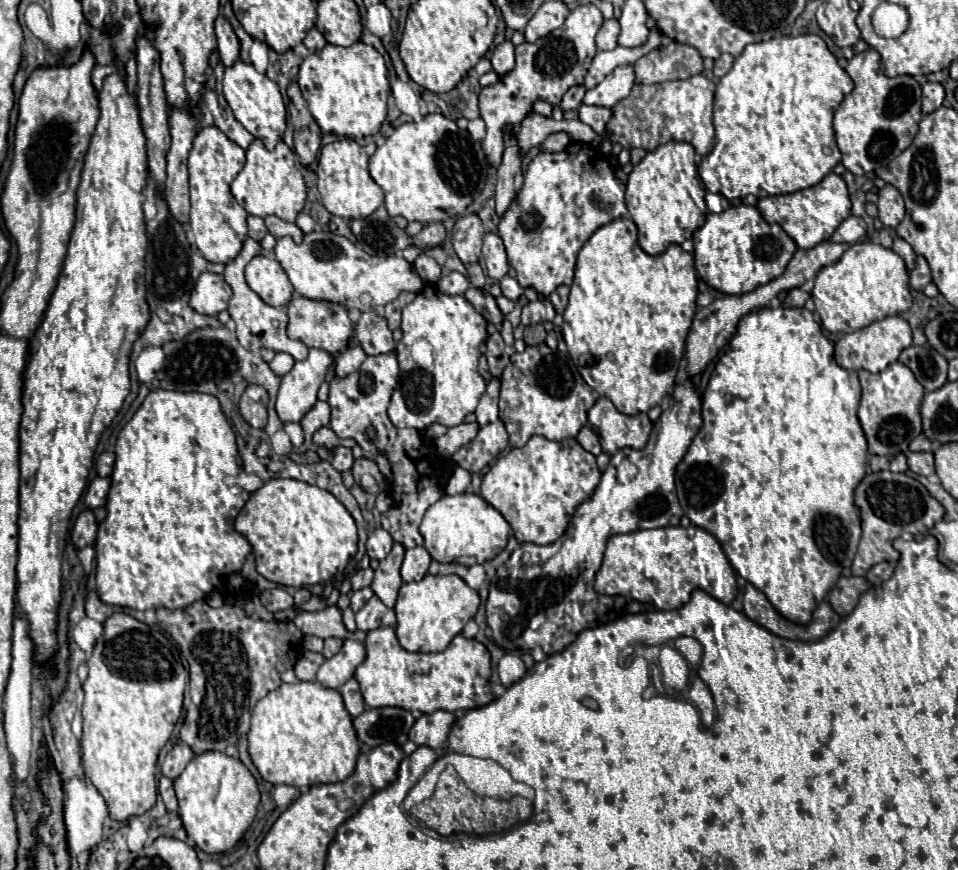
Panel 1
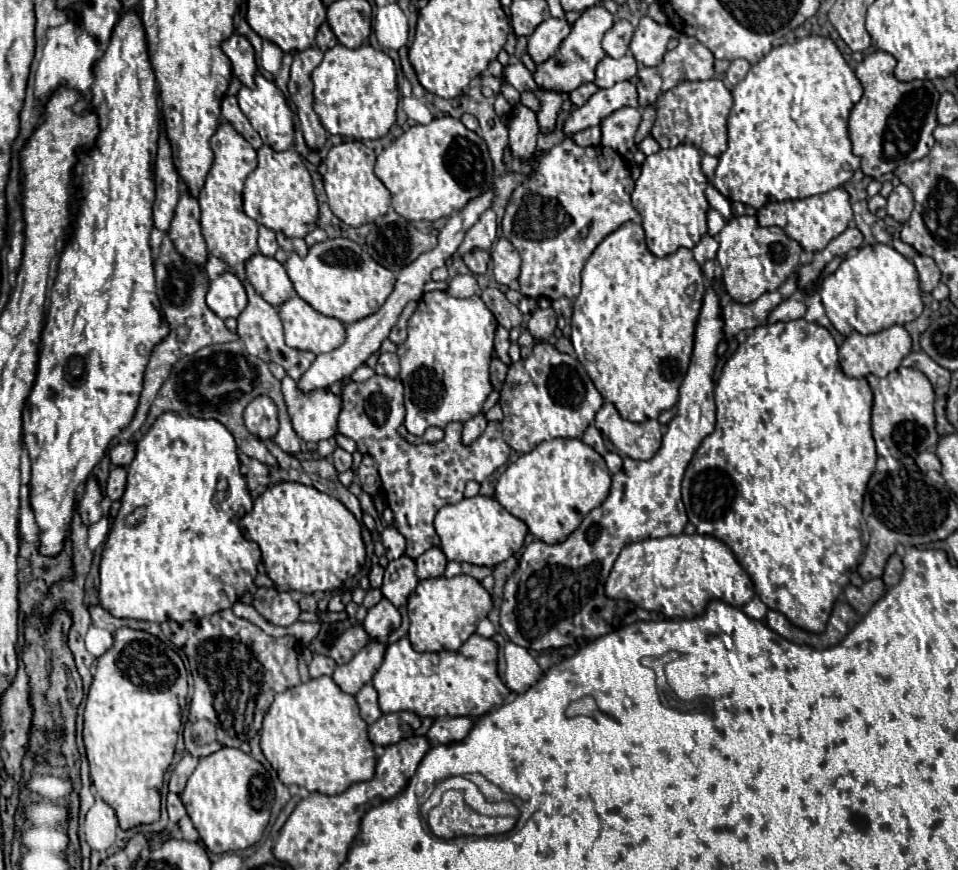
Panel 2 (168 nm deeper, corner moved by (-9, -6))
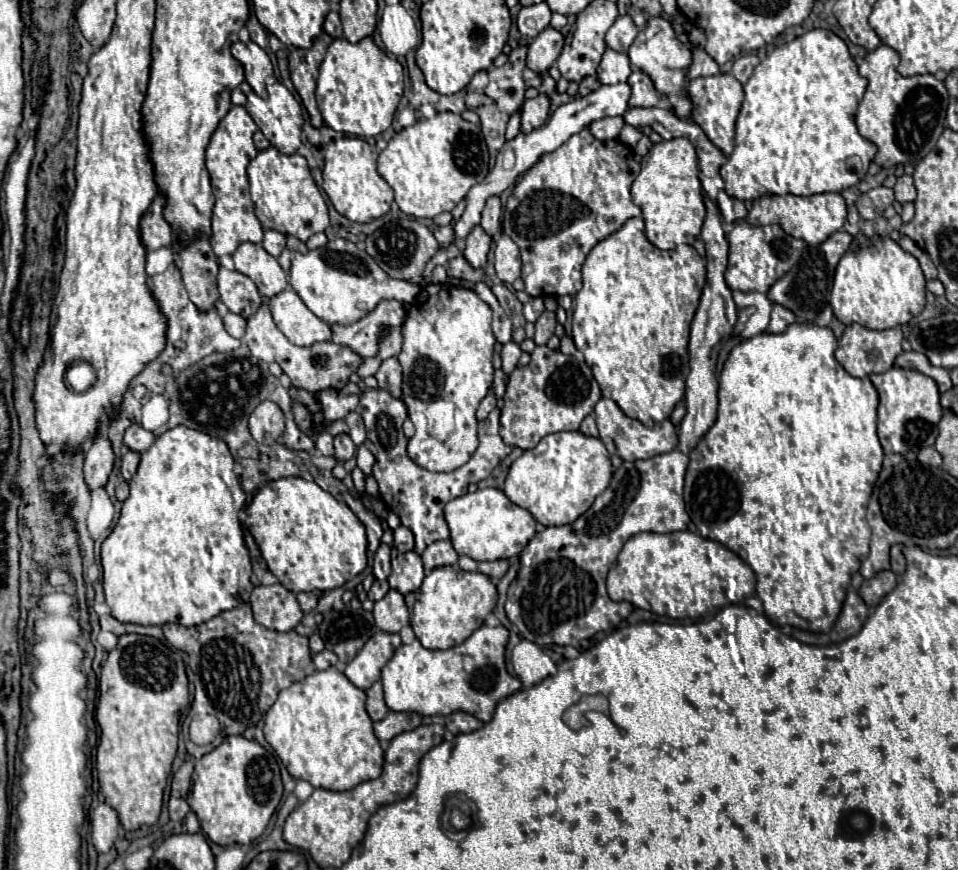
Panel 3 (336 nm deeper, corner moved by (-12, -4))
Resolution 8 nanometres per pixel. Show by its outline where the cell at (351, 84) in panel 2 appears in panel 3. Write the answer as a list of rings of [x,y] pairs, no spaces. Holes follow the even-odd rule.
[[[336,38],[320,66],[316,100],[324,122],[338,132],[348,132],[360,138],[378,136],[390,128],[394,112],[402,98],[402,64],[382,52],[372,38],[358,44],[346,38]]]

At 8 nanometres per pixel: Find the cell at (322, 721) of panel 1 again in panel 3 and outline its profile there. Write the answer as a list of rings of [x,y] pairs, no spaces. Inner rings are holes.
[[[334,666],[322,672],[314,672],[278,694],[278,700],[272,704],[272,708],[264,718],[266,742],[280,756],[282,764],[286,766],[292,778],[306,780],[314,788],[350,790],[360,782],[378,778],[382,774],[382,764],[384,764],[384,752],[380,748],[378,738],[372,732],[372,720],[364,708],[364,702],[366,702],[364,690],[356,688]]]

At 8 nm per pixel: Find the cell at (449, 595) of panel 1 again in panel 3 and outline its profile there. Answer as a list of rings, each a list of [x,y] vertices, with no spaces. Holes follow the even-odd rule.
[[[442,566],[428,572],[420,590],[414,594],[416,604],[412,608],[410,624],[422,646],[432,650],[446,650],[464,642],[476,628],[484,624],[484,618],[494,610],[498,600],[496,586],[486,574],[464,572],[452,566]]]

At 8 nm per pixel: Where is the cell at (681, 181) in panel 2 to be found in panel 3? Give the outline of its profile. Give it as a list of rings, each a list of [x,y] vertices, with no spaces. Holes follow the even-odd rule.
[[[688,138],[664,140],[642,158],[642,170],[632,184],[632,202],[640,206],[646,222],[646,238],[660,250],[694,244],[704,224],[704,194],[700,184],[698,156]]]

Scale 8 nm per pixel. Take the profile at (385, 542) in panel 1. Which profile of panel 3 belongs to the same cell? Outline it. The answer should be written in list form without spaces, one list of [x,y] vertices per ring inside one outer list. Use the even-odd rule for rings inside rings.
[[[398,526],[394,530],[394,548],[398,552],[408,552],[408,550],[414,548],[414,536],[412,536],[412,532],[408,528]]]

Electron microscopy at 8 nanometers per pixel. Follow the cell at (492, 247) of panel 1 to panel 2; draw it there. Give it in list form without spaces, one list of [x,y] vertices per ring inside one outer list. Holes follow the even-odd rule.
[[[499,238],[491,248],[491,258],[493,258],[495,280],[499,284],[509,284],[519,276],[521,258],[519,252],[513,248],[513,244],[509,244],[509,240]]]

